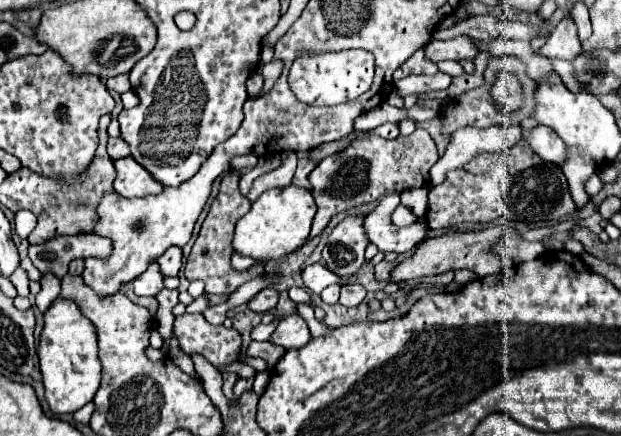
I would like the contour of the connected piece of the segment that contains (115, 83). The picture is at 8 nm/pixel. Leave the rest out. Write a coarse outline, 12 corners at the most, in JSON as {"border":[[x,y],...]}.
{"border":[[128,75],[110,77],[106,87],[118,93],[130,91]]}

